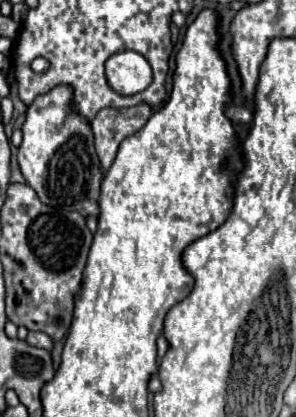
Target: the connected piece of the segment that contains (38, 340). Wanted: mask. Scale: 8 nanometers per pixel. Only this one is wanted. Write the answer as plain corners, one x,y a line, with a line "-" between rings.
29,333
29,335
27,335
27,343
33,345
33,347
47,349
47,351
53,349
53,340
49,335
45,335
45,333

